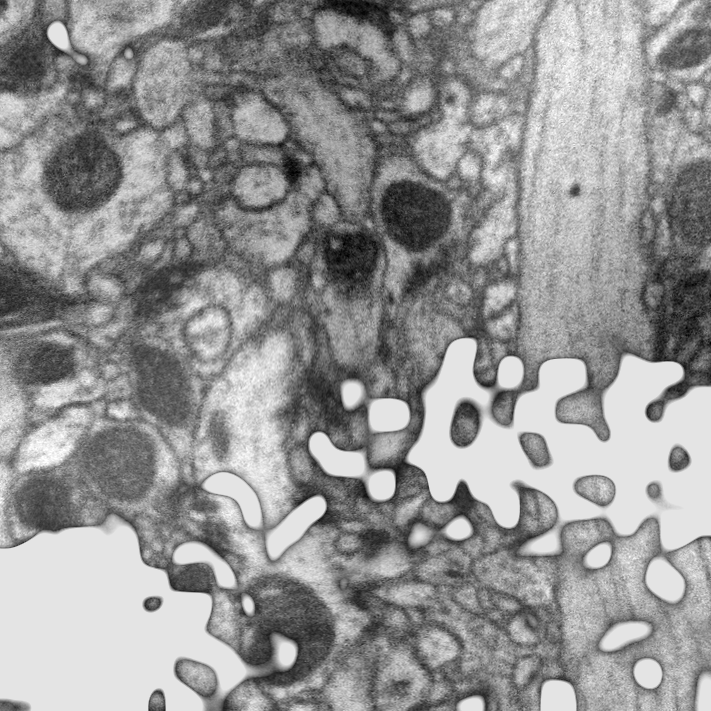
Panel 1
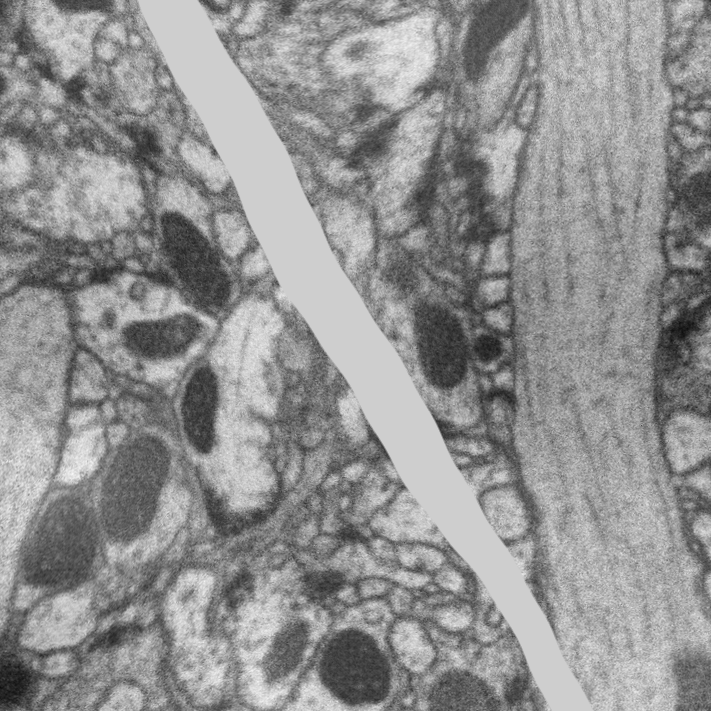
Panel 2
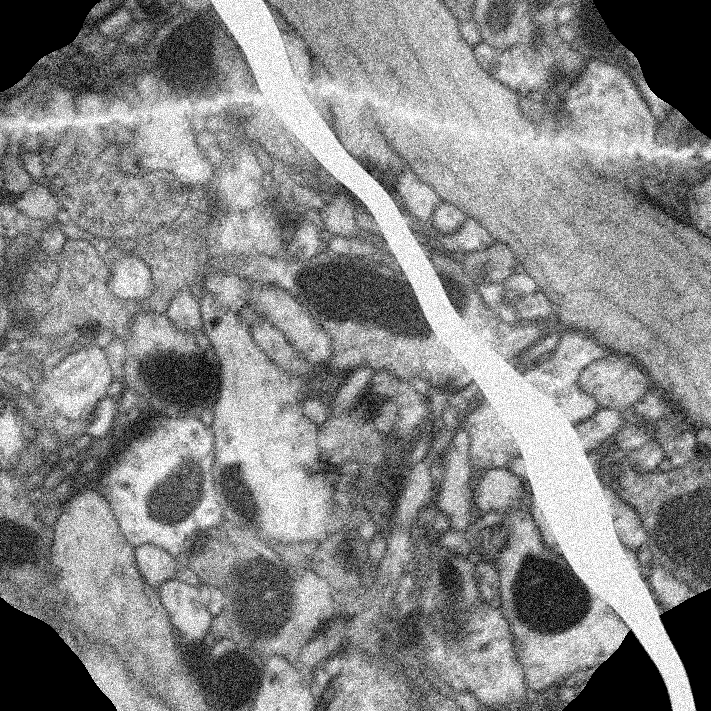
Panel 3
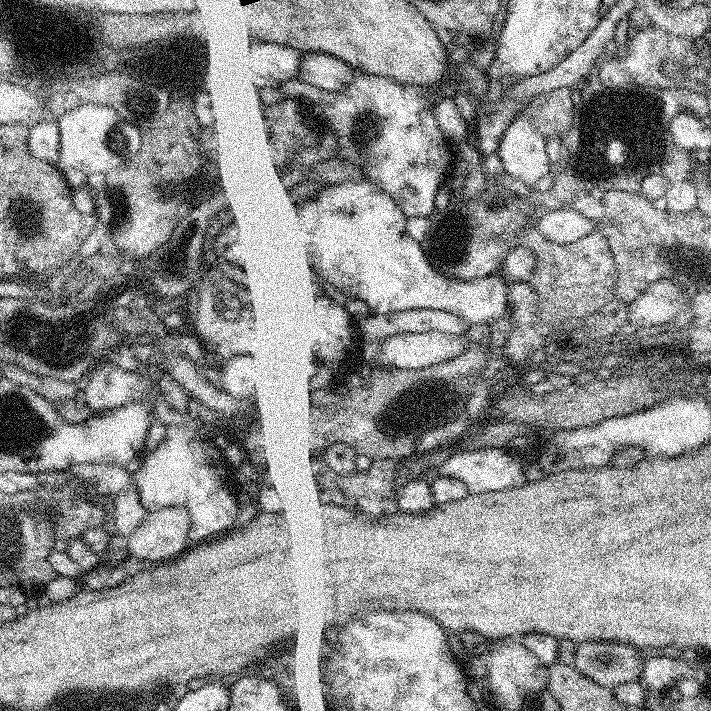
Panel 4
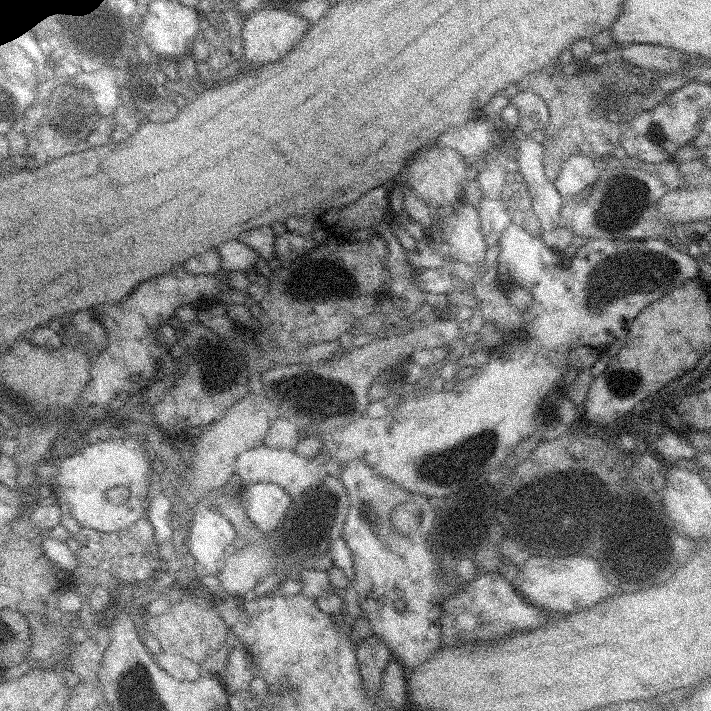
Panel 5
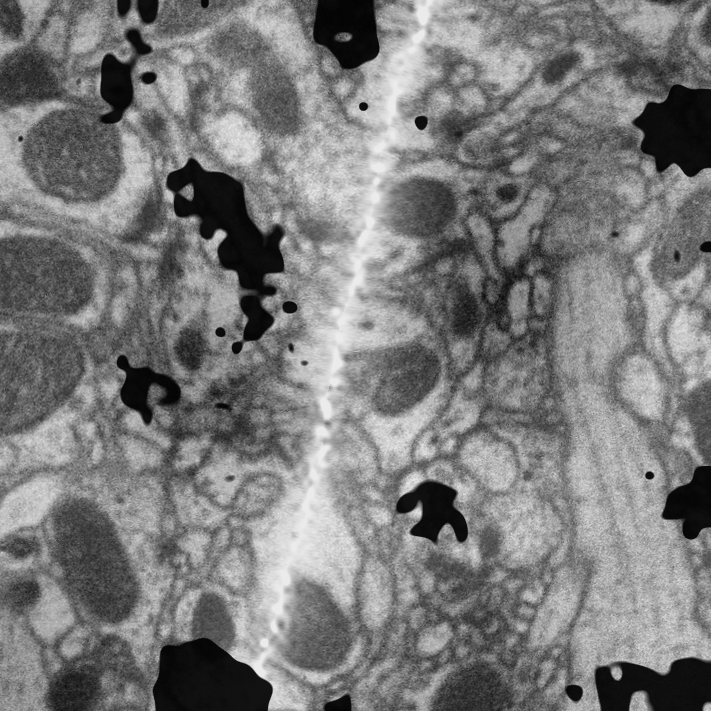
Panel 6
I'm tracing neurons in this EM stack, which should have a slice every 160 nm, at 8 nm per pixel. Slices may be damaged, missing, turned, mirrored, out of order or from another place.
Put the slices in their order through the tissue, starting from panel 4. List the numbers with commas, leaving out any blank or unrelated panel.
4, 3, 2, 5, 1, 6

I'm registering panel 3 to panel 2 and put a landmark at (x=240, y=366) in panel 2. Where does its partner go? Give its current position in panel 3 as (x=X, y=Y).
(x=260, y=440)

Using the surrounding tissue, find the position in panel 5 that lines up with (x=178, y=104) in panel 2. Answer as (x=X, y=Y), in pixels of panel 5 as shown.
(x=178, y=580)

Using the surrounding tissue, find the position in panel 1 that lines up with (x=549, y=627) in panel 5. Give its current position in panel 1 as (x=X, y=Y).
(x=33, y=408)

